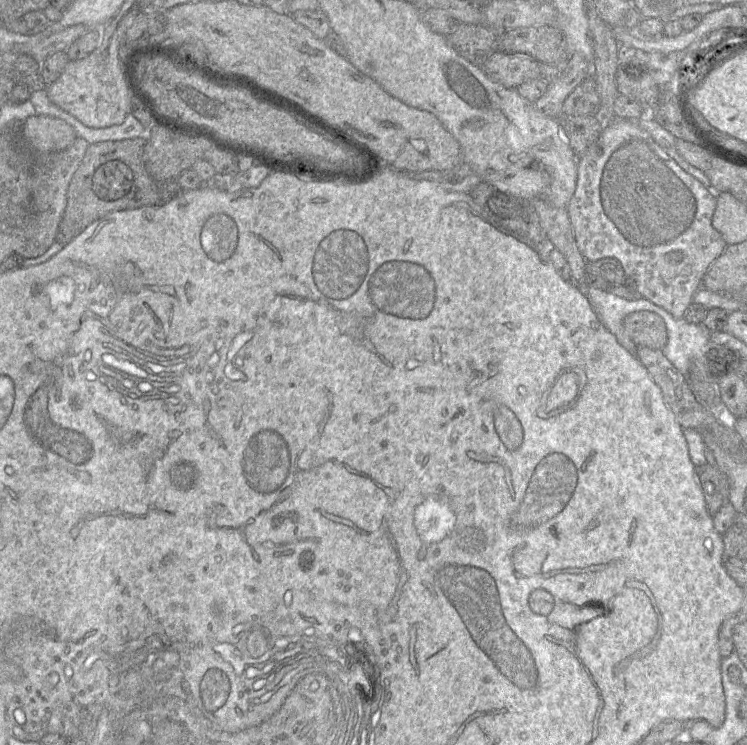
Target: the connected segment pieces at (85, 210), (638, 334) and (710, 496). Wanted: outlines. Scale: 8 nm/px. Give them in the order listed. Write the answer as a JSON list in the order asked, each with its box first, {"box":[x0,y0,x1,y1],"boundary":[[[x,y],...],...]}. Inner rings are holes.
[{"box":[55,137,162,247],"boundary":[[[146,137],[119,141],[104,141],[89,145],[79,168],[69,184],[67,205],[55,237],[56,243],[64,245],[65,247],[90,224],[109,213],[144,206],[156,206],[162,203],[158,191],[158,183],[148,174],[144,165],[145,145]]]},{"box":[624,310,667,350],"boundary":[[[646,310],[633,312],[625,317],[624,327],[636,346],[663,350],[667,343],[665,321],[656,313]]]},{"box":[696,463,730,516],"boundary":[[[708,463],[696,466],[696,473],[701,485],[707,510],[714,516],[729,501],[730,483],[728,476],[716,465]]]}]

